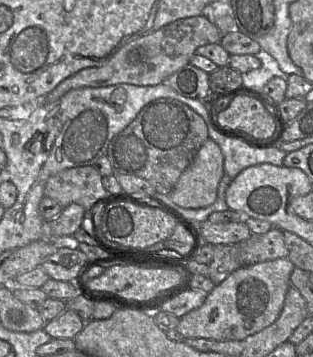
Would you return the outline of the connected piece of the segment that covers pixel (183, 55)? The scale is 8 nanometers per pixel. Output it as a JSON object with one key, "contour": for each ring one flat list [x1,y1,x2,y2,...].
{"contour":[[206,16,178,19,162,28,124,44,103,65,81,69,62,80,40,103,54,102,70,90,83,87,105,87,117,84,149,86,163,83,173,73,190,63,199,47,220,43,223,34]]}

